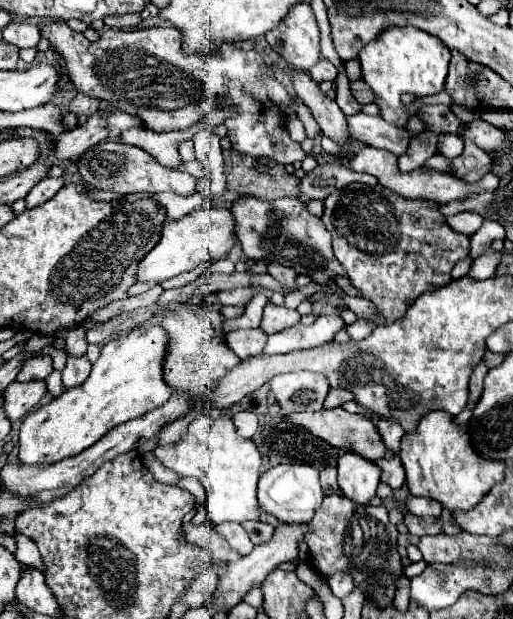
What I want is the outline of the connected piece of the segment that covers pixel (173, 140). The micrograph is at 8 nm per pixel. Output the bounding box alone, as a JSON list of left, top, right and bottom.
[121,123,203,167]

